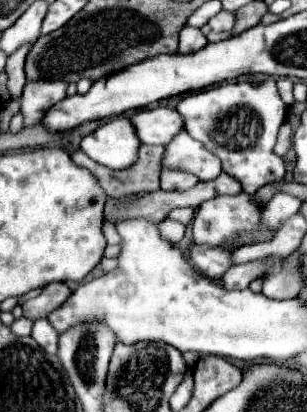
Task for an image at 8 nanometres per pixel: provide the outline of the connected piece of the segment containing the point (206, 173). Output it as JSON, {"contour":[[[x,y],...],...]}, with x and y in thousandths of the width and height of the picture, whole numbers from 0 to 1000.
{"contour":[[[606,318],[580,323],[554,352],[541,352],[541,381],[528,400],[554,400],[560,410],[606,410],[632,420],[651,439],[684,439],[717,425],[717,386],[678,367],[651,342],[625,337]]]}

